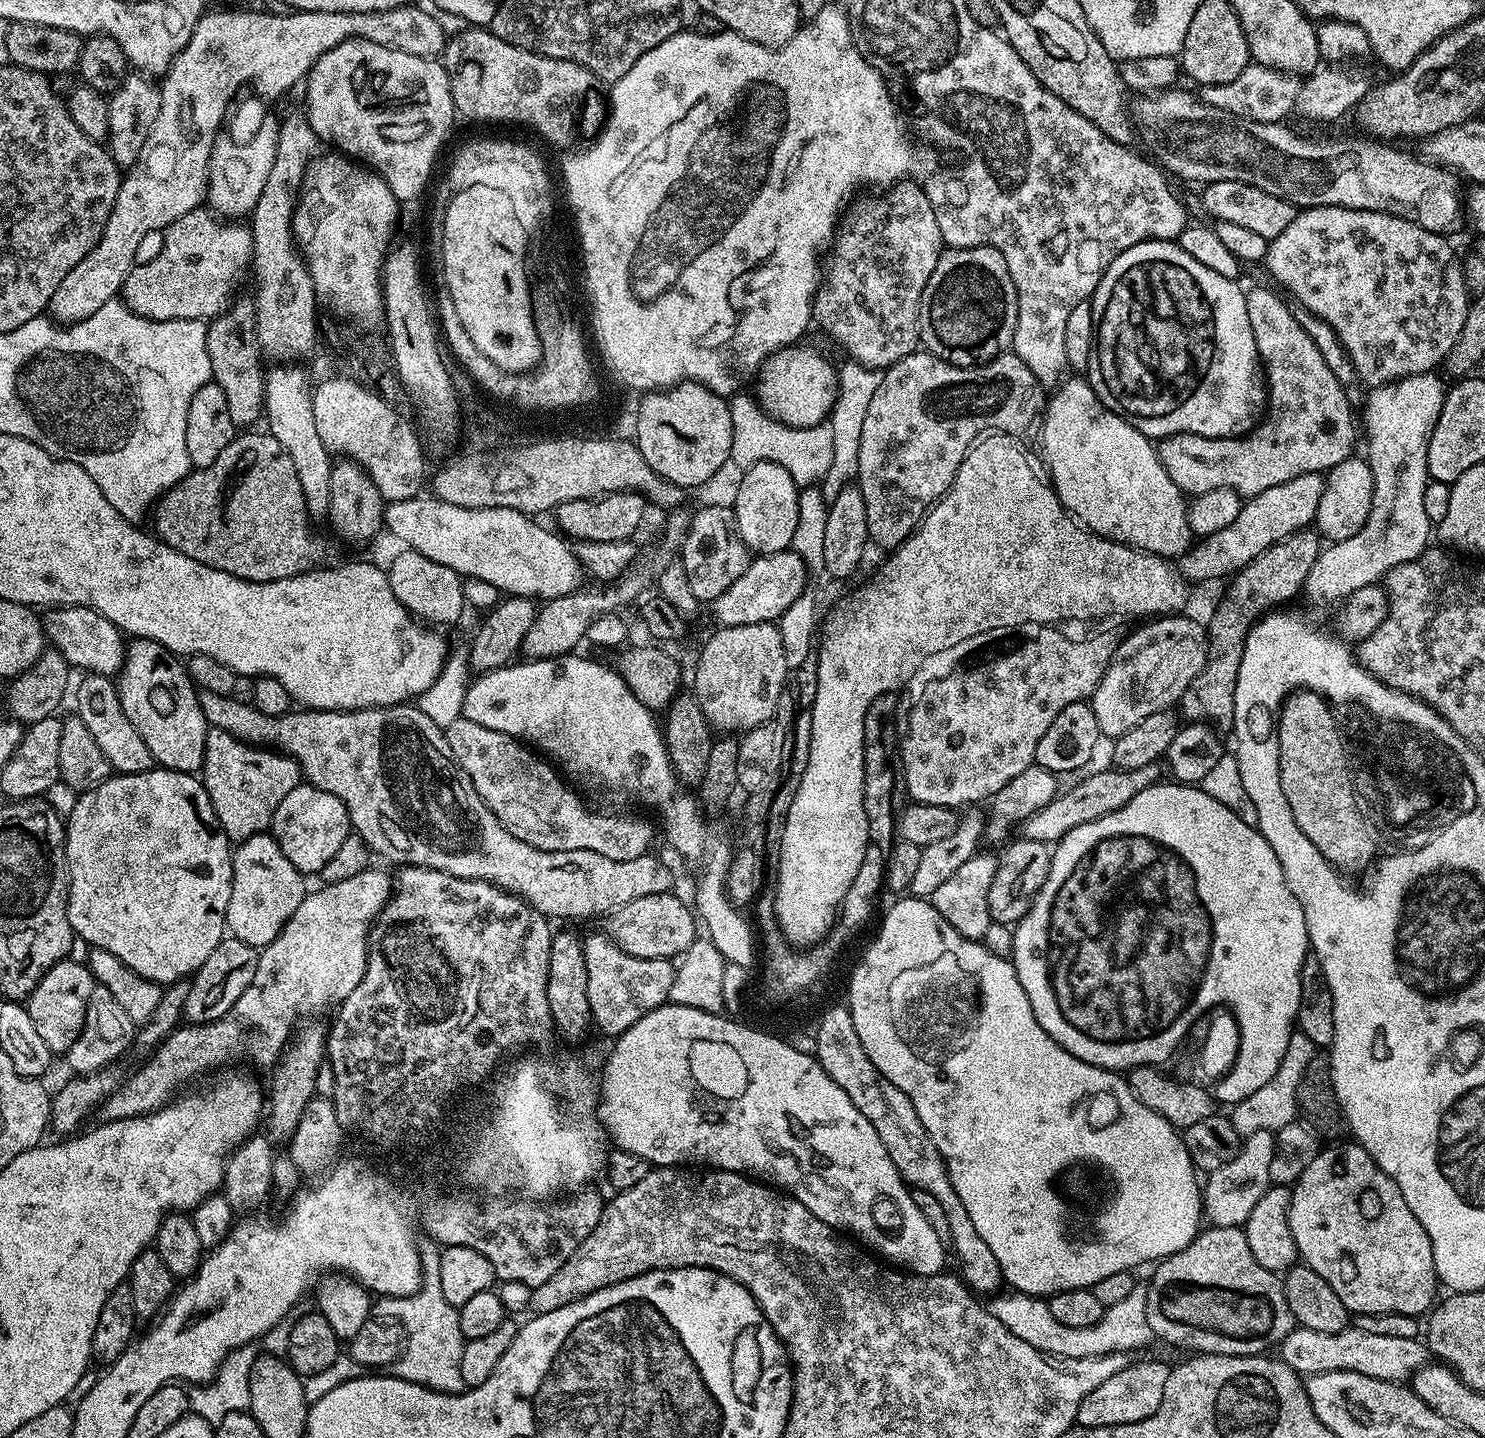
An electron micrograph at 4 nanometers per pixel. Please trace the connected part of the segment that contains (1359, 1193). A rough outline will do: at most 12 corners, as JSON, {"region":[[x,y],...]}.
{"region":[[1361,1144],[1291,1185],[1299,1259],[1349,1313],[1420,1318],[1434,1250]]}

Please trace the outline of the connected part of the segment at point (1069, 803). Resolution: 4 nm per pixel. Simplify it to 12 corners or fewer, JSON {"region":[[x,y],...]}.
{"region":[[1159,763],[1096,772],[1022,825],[1051,845],[1161,779]]}

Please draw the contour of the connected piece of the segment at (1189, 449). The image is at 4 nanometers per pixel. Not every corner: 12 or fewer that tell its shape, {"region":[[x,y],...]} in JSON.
{"region":[[1249,287],[1268,390],[1246,436],[1155,445],[1189,497],[1353,455],[1358,424],[1281,293]]}

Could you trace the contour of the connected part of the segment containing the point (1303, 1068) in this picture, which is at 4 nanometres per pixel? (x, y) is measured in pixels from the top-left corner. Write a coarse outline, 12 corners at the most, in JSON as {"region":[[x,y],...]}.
{"region":[[1293,1031],[1274,1078],[1231,1105],[1241,1138],[1297,1119],[1296,1091],[1317,1054]]}

